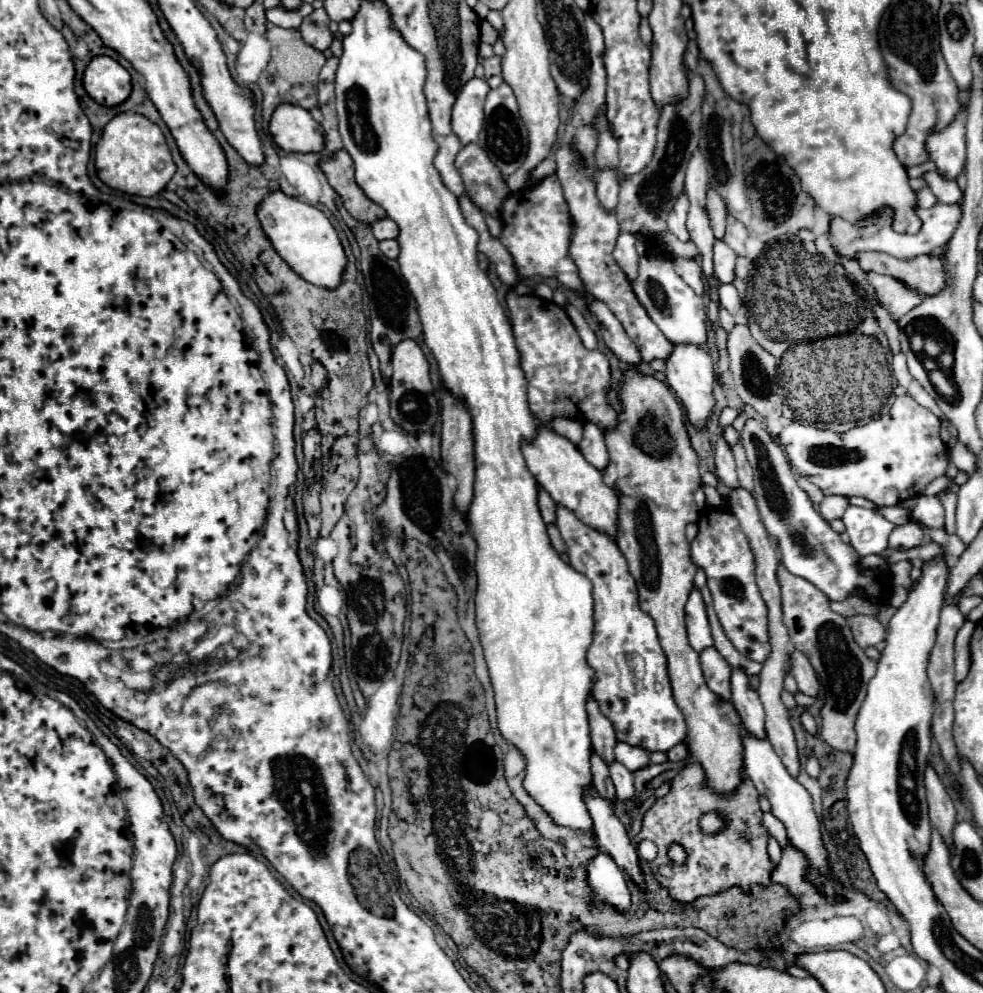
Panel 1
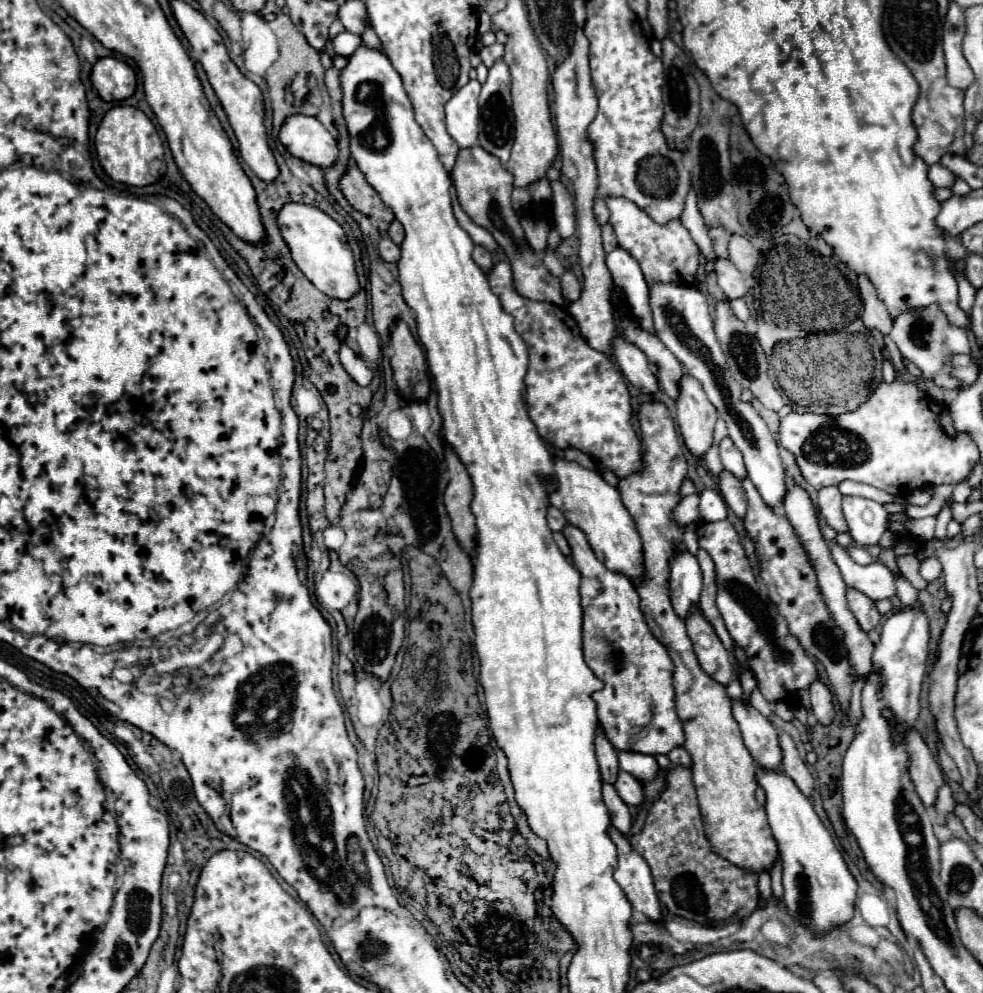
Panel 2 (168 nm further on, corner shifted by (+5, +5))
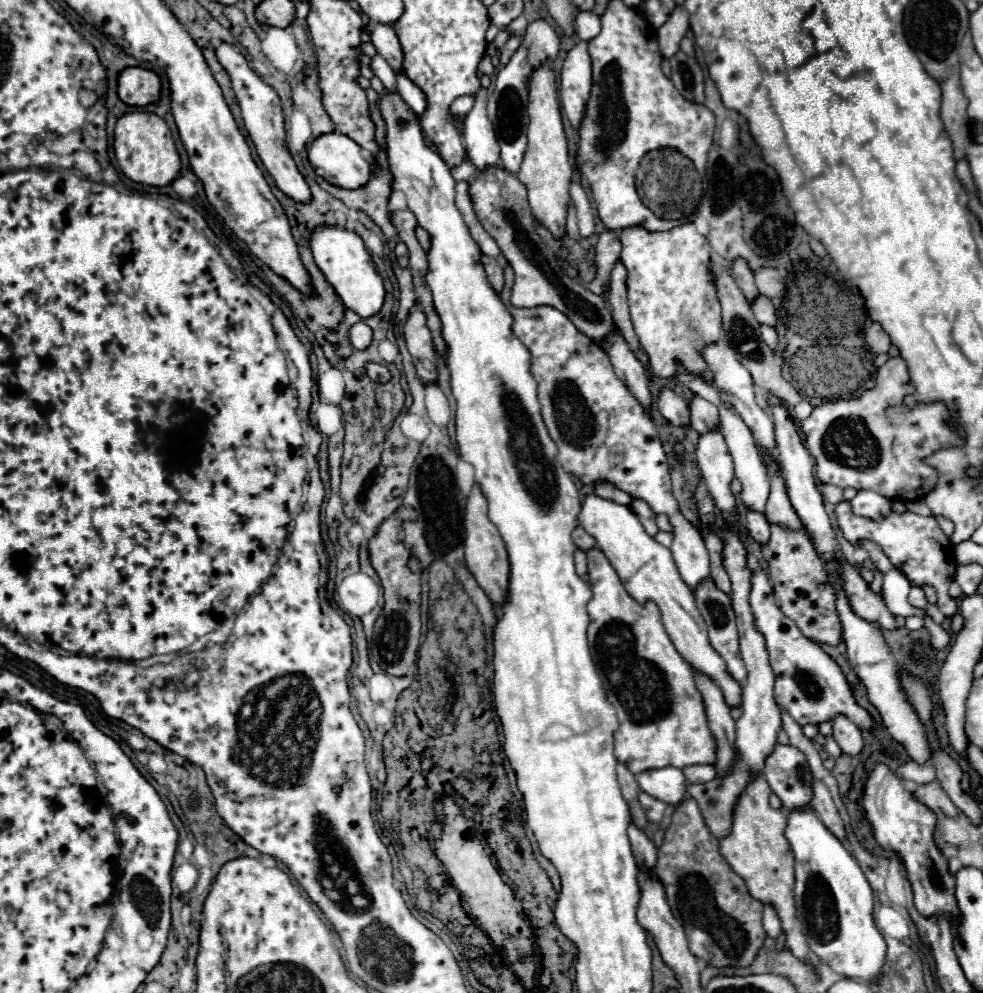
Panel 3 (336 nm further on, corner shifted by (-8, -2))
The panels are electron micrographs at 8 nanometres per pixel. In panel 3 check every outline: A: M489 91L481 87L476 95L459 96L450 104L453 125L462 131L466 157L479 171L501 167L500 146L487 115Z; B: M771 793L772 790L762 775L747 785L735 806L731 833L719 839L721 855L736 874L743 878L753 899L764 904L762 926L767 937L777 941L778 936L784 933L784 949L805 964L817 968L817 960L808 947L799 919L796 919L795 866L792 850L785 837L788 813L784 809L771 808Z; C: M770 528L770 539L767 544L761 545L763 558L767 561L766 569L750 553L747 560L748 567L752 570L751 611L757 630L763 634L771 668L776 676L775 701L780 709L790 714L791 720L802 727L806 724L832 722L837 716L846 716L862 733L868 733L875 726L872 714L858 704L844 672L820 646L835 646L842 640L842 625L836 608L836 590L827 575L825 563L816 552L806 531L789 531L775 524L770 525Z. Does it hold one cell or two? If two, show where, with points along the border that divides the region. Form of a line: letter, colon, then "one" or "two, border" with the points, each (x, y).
A: two, border (476, 95), (472, 107), (464, 118), (463, 130)
B: two, border (764, 905), (769, 904), (774, 909), (782, 932)
C: two, border (766, 569), (776, 605), (801, 632), (820, 643)

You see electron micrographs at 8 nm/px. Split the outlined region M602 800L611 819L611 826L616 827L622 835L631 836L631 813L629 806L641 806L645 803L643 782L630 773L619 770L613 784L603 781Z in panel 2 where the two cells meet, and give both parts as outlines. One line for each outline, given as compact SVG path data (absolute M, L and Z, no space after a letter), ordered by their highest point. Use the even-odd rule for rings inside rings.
M619 770L617 779L613 784L618 796L624 800L626 805L639 807L644 805L643 782L639 779L635 779L630 773Z
M603 781L602 783L602 800L611 819L611 826L616 827L622 835L628 838L631 836L631 813L629 812L629 805L624 803L624 800L618 796L614 784Z

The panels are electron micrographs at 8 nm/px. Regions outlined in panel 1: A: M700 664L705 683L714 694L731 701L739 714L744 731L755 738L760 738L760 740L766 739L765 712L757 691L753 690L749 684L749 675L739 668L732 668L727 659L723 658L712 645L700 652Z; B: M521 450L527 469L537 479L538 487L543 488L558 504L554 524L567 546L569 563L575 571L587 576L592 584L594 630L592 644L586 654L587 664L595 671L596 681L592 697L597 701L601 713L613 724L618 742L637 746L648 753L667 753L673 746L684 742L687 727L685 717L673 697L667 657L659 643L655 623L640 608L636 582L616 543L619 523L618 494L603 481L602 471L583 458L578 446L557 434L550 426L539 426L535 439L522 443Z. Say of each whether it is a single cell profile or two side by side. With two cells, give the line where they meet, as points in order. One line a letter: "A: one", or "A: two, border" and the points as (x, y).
A: two, border (732, 668), (730, 674), (730, 699)
B: two, border (558, 505), (566, 507), (584, 524), (590, 525), (615, 539)

